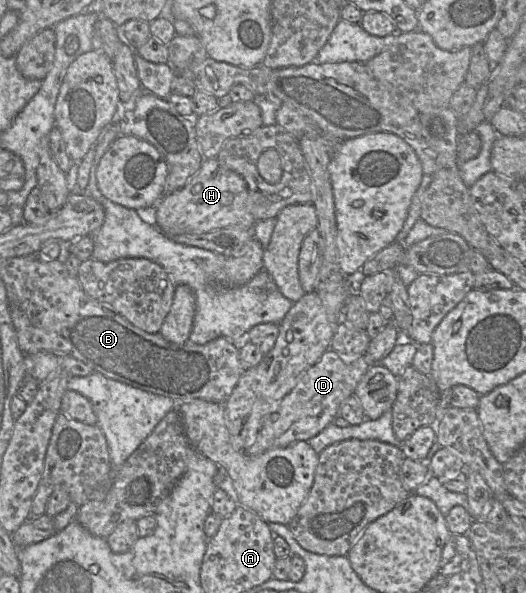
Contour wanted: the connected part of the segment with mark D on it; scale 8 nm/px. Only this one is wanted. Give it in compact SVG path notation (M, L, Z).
M329 348L319 361L301 376L276 410L266 417L256 439L244 453L253 457L299 441L308 441L316 436L338 417L342 402L354 394L358 383L371 365L373 363L366 353L351 363L345 363L336 351Z

